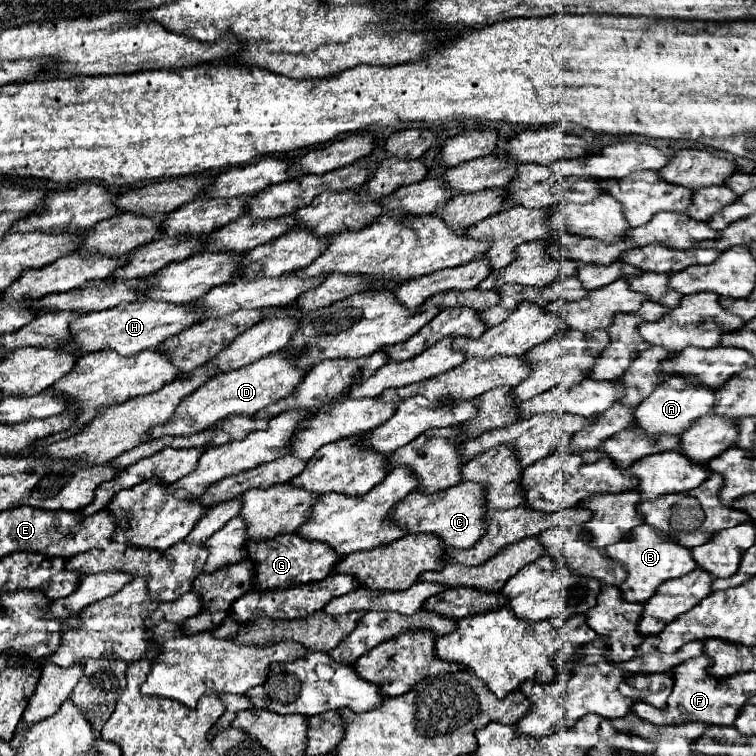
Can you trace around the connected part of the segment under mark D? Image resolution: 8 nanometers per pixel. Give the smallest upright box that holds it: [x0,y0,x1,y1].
[150,349,306,439]

